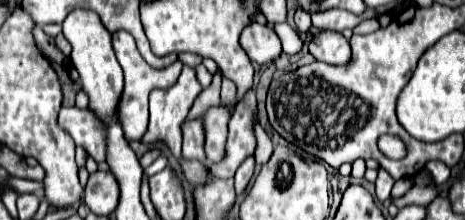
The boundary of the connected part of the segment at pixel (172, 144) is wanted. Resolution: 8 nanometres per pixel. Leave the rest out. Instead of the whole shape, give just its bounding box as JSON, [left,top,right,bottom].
[140,67,202,159]

